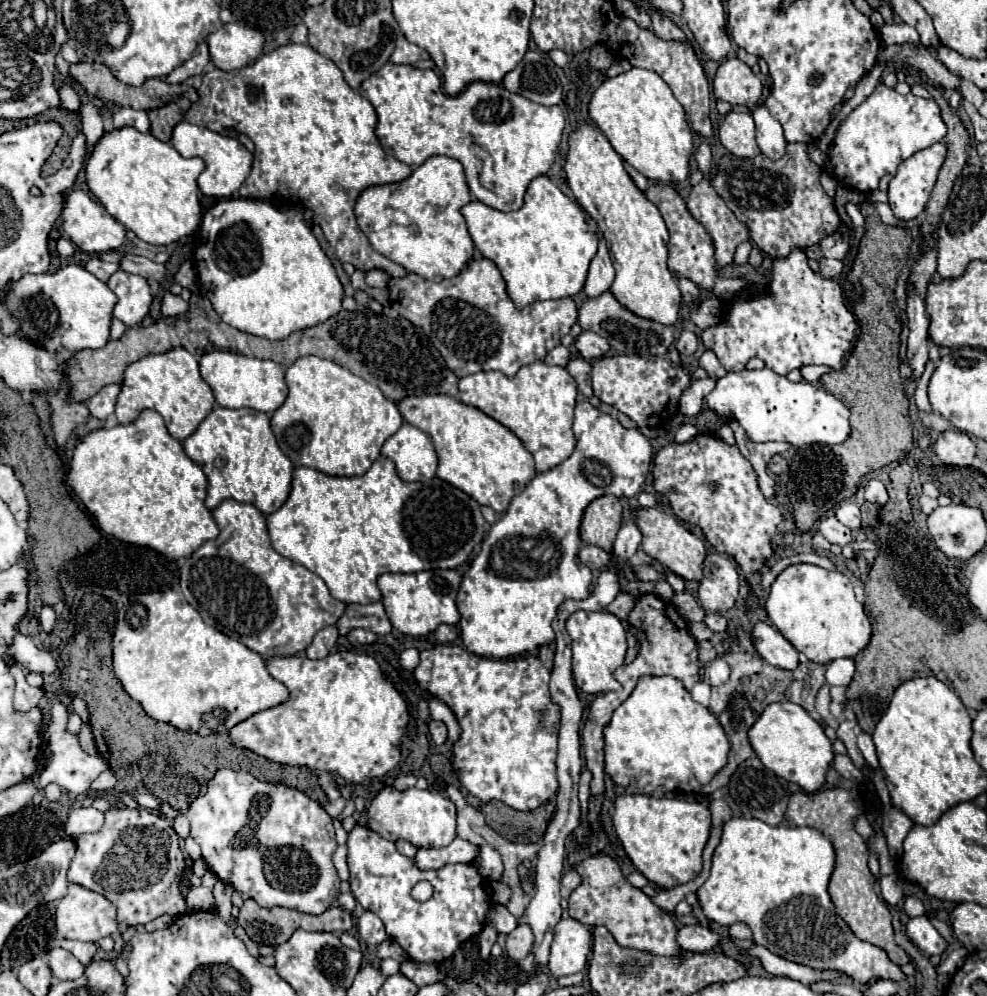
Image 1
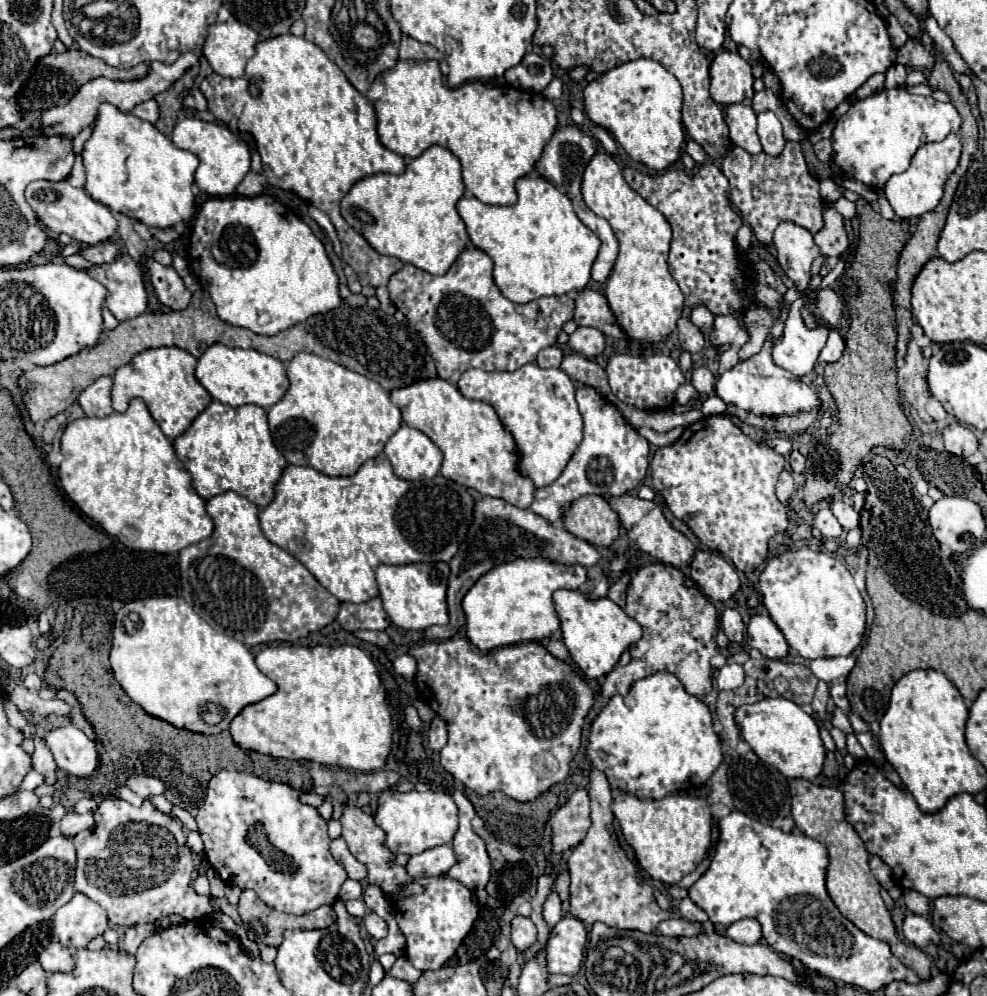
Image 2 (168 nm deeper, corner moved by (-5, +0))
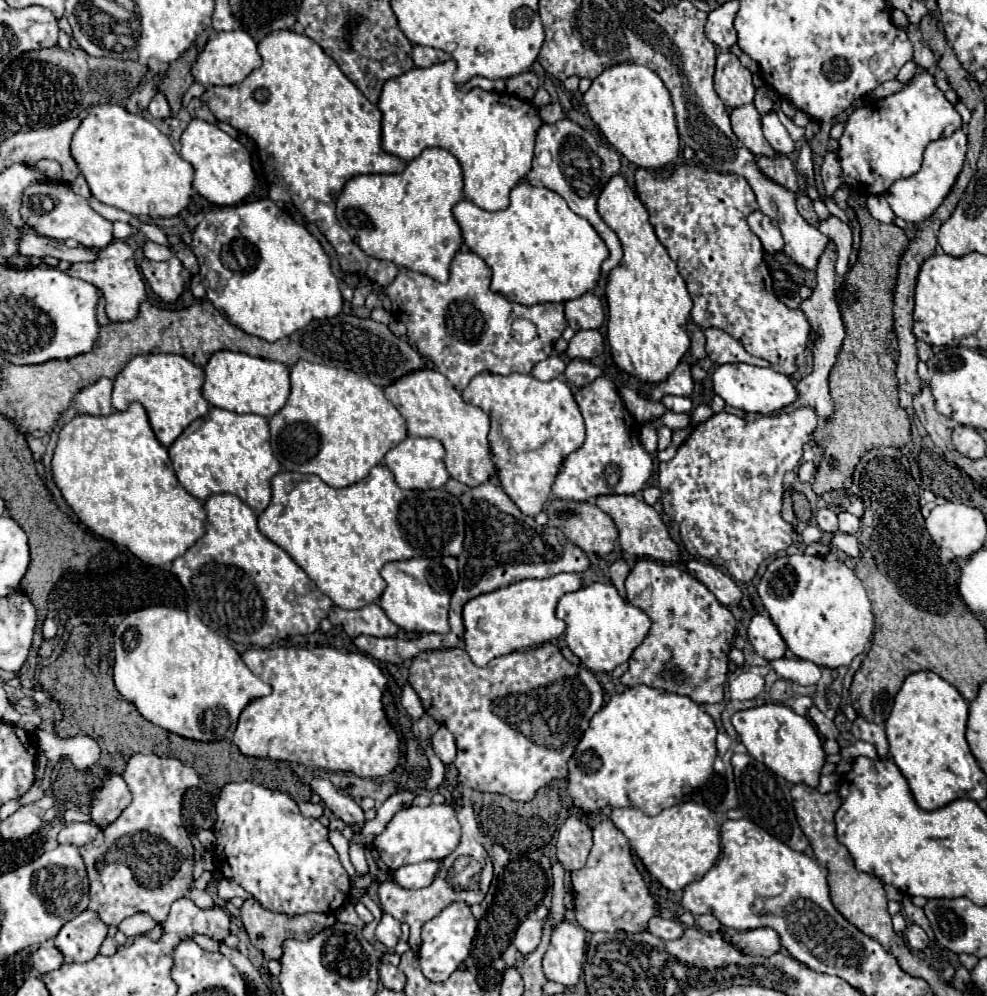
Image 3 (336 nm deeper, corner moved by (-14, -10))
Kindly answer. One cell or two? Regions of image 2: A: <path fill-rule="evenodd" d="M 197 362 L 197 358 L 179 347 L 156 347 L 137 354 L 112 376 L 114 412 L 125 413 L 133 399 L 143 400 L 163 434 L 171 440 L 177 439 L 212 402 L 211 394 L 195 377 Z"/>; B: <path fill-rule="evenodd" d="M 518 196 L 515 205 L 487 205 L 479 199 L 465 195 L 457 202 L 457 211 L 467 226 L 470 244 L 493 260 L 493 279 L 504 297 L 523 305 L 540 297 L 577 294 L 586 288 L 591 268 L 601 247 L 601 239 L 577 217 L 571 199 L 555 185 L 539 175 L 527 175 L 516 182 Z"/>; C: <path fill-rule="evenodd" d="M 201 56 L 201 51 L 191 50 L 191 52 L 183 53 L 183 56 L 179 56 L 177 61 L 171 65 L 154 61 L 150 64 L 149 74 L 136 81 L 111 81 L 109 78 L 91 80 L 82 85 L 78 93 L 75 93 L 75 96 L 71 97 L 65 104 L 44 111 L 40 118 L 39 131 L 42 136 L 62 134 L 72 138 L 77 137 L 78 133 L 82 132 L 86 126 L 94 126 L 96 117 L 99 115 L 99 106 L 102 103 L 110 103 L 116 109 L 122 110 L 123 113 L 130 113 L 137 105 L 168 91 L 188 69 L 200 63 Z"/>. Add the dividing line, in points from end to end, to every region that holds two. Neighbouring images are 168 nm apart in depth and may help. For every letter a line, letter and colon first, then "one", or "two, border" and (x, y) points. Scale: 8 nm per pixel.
A: one
B: one
C: one

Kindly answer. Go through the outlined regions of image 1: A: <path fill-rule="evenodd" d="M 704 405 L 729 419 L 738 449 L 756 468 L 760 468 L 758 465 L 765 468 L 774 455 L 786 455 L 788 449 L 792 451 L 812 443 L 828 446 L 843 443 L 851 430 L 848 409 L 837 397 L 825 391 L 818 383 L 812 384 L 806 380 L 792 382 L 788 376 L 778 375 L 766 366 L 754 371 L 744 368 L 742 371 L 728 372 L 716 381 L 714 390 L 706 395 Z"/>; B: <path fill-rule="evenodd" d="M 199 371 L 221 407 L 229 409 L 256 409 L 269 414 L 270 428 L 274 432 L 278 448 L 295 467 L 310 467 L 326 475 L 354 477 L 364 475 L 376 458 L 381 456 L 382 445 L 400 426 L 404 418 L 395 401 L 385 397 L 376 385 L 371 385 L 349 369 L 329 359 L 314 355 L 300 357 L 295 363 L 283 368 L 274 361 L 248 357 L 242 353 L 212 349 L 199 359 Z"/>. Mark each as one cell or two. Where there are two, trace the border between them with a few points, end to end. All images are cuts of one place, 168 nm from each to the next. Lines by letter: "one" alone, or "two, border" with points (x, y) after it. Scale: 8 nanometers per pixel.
A: two, border (729, 419), (731, 417), (735, 418), (745, 434), (754, 441), (787, 441), (793, 448)
B: two, border (285, 368), (284, 379), (287, 386), (287, 394), (270, 415)

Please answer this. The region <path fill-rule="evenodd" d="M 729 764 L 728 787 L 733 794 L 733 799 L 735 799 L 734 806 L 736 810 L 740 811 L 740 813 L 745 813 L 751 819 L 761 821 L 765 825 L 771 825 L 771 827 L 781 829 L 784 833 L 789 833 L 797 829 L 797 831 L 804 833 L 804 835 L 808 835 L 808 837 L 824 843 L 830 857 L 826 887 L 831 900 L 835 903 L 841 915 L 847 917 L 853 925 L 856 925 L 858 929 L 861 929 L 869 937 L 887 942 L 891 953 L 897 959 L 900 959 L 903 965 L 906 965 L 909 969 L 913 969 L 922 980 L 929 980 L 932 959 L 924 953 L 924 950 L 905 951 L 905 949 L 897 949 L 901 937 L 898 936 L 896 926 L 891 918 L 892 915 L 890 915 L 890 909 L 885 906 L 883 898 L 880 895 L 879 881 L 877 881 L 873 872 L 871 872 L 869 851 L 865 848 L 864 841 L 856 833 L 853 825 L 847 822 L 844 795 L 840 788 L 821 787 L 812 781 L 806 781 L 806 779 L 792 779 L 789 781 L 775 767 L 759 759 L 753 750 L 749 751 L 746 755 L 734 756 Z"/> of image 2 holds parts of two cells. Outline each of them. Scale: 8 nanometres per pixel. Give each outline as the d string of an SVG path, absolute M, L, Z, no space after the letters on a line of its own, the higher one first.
M753 750L746 755L734 756L729 764L728 787L735 799L736 810L765 825L781 829L784 833L795 831L795 823L791 813L789 780L781 775L775 767L759 759Z
M792 779L789 781L791 794L791 813L795 829L824 843L829 852L826 887L831 900L853 925L863 933L885 941L891 953L900 959L903 965L913 969L922 980L929 980L932 959L922 951L905 951L899 947L898 932L890 915L890 909L885 906L880 895L880 884L871 872L870 854L865 848L864 841L856 833L853 825L847 822L845 801L840 788L821 787L806 779Z

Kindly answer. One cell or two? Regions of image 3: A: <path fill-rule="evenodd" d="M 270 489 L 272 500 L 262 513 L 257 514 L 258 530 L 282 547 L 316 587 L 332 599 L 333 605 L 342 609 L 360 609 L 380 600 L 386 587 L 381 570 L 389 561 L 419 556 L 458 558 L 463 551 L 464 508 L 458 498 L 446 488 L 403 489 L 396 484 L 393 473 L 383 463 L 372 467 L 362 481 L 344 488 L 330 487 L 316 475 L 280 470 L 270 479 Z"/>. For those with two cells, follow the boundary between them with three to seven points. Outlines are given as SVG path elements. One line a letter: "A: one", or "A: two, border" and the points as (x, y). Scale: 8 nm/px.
A: one

